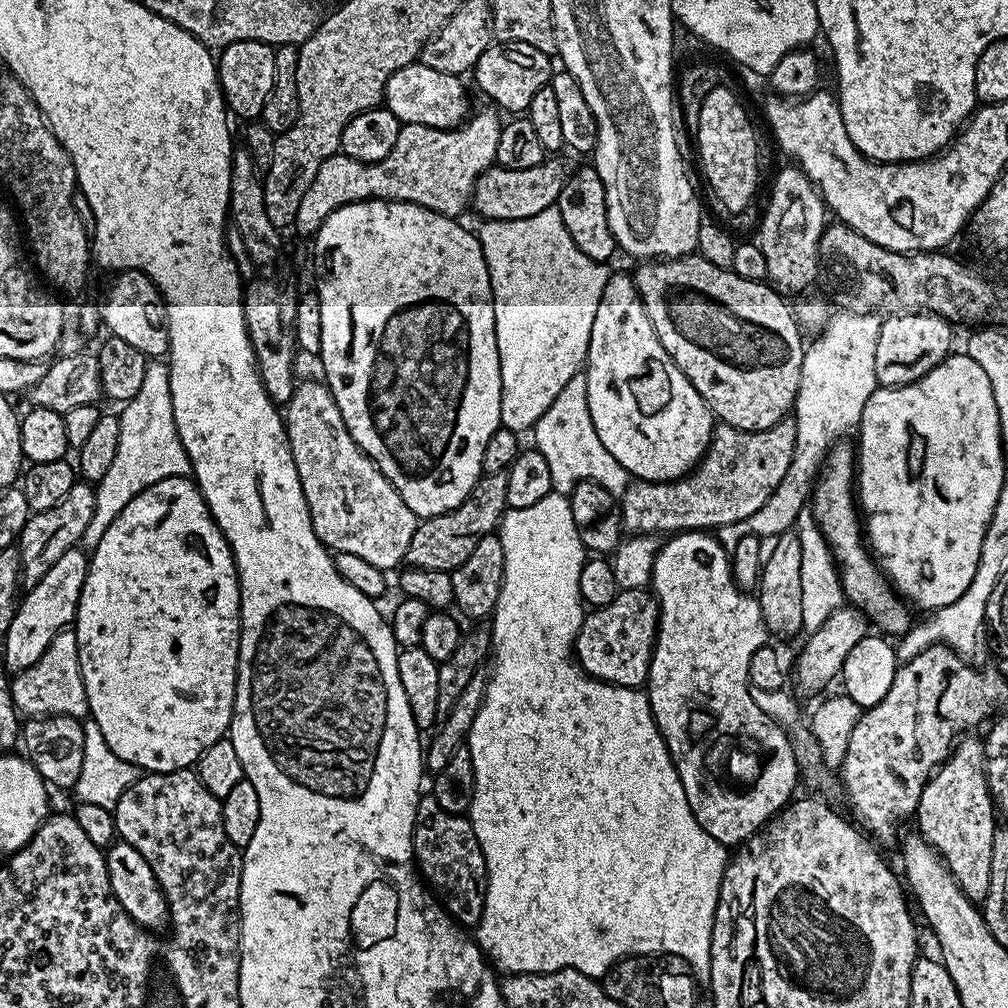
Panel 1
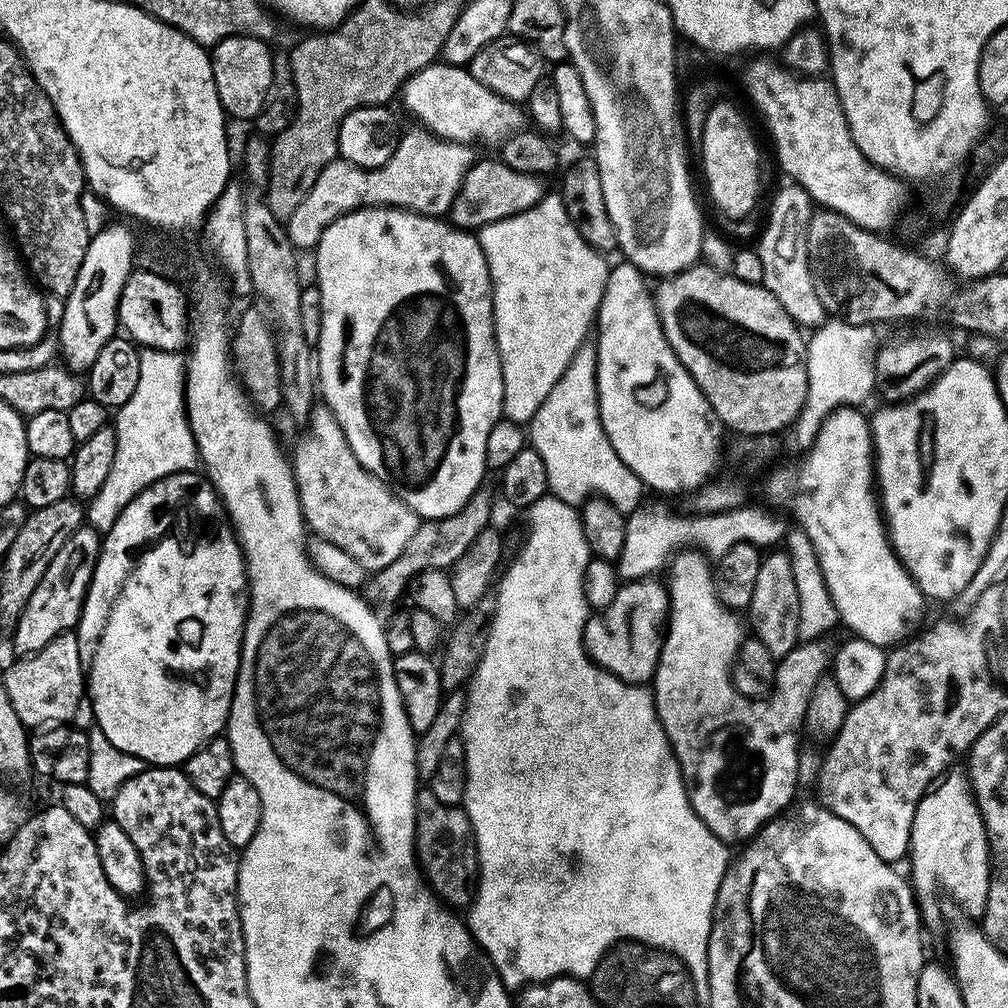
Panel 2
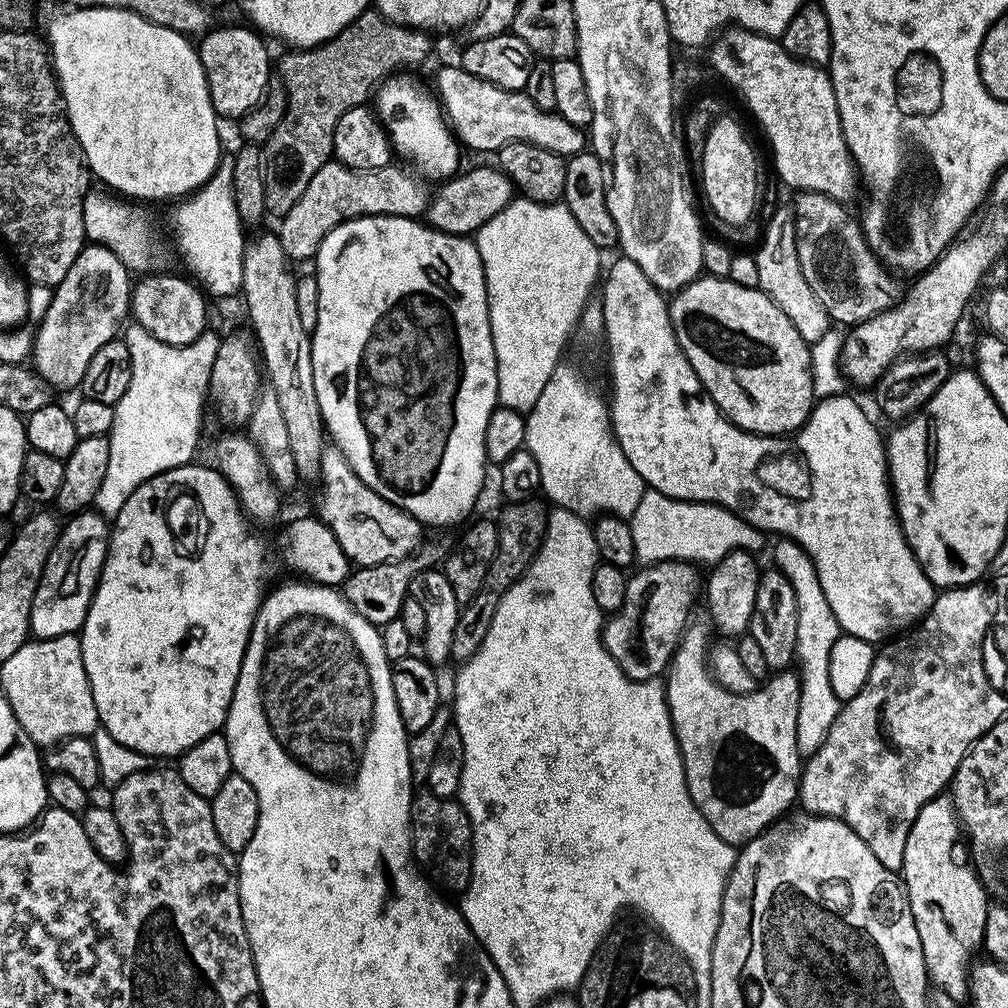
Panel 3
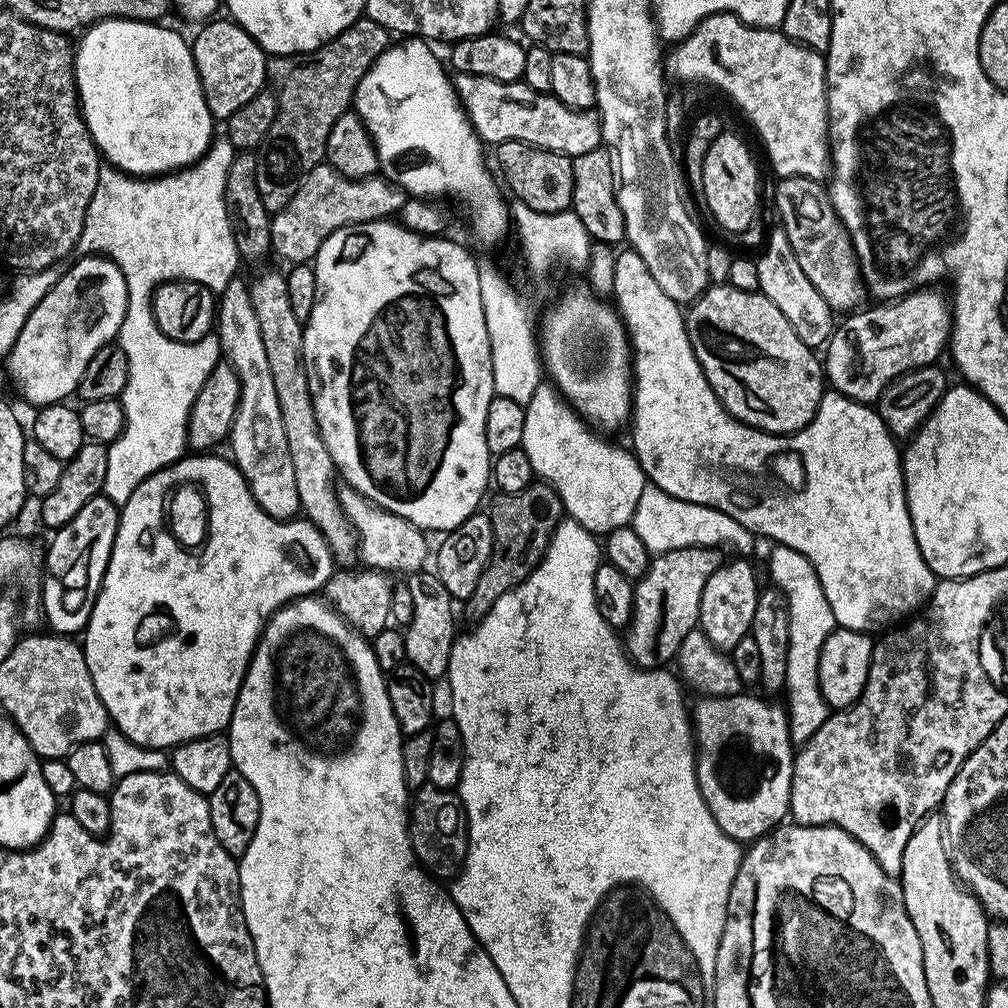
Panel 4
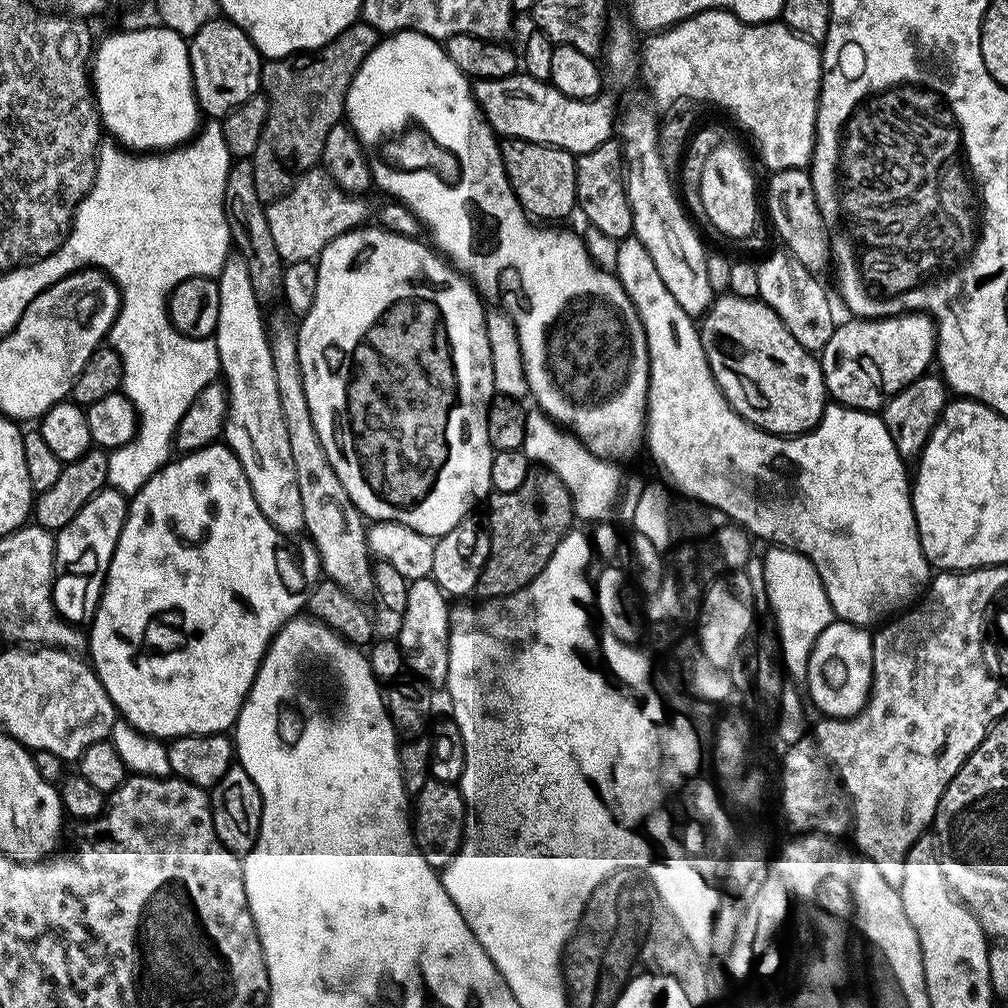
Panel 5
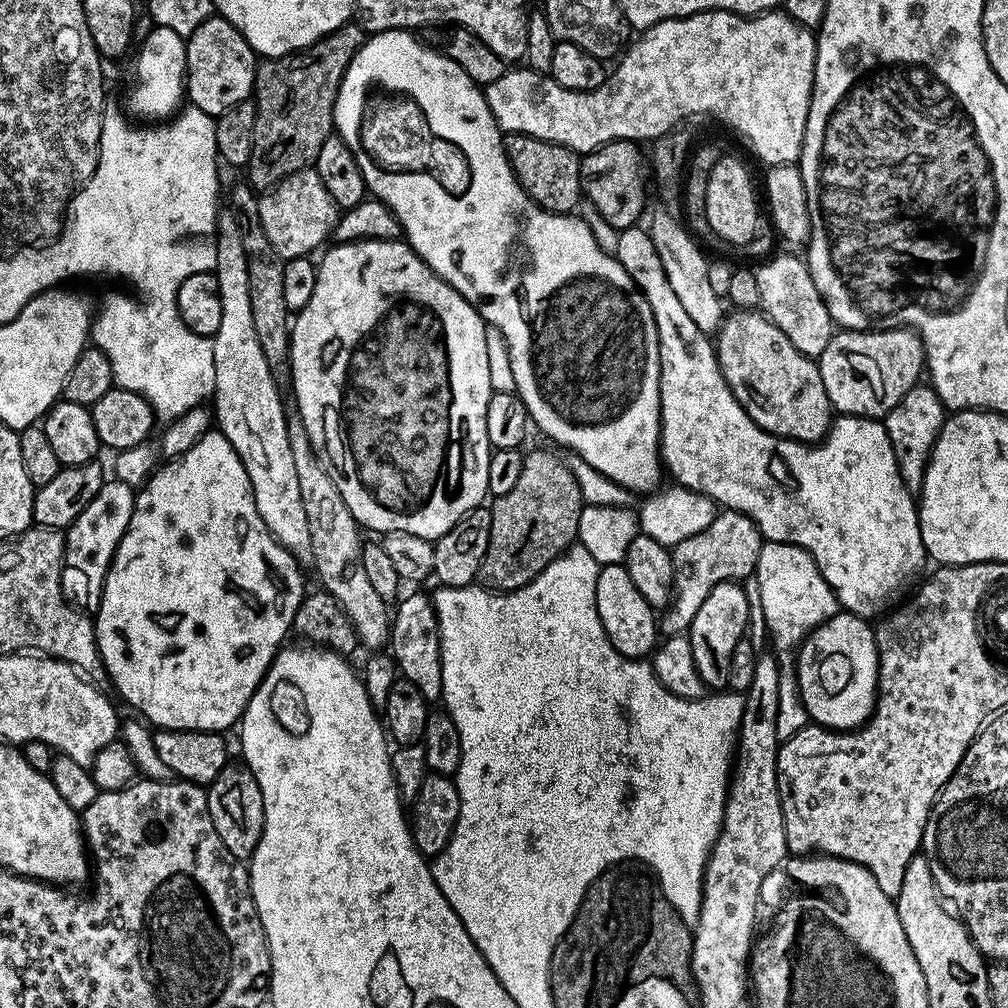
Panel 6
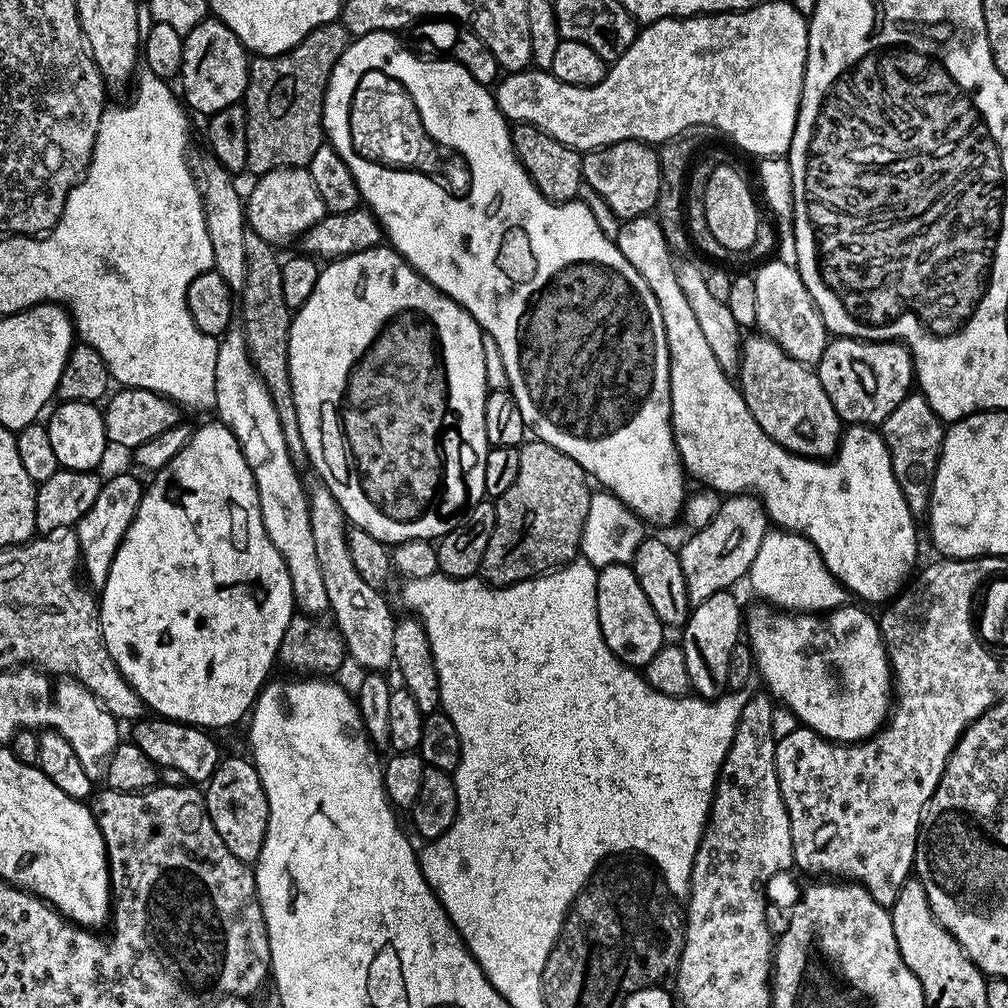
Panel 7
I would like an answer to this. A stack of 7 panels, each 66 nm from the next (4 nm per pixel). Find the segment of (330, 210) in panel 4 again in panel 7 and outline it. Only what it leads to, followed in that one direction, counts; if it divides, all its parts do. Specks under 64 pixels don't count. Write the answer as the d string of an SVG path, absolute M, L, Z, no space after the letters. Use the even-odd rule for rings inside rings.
M279 168L255 177L253 186L246 192L246 224L258 238L273 246L299 241L310 226L326 214L324 203L314 187L307 168Z

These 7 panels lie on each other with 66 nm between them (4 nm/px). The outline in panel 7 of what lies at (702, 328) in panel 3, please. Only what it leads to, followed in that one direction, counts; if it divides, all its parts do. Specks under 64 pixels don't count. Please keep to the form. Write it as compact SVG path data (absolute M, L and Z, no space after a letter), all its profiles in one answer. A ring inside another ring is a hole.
M755 334L743 341L740 350L740 371L738 387L750 414L754 414L754 422L762 426L762 430L774 442L778 442L788 452L797 456L806 456L817 460L828 460L836 455L842 439L842 421L834 410L830 398L826 398L826 390L822 390L820 377L809 365L790 358L769 336Z

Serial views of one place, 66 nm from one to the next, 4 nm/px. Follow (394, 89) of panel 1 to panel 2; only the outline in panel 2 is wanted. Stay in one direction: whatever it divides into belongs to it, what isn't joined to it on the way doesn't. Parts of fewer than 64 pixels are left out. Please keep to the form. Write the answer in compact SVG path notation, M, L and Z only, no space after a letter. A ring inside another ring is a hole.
M437 62L418 70L410 79L404 81L398 93L398 100L434 136L441 140L453 140L459 144L475 145L475 140L484 144L503 145L515 132L525 131L526 112L515 100L507 100L494 90L482 86L468 72L467 67L458 64Z

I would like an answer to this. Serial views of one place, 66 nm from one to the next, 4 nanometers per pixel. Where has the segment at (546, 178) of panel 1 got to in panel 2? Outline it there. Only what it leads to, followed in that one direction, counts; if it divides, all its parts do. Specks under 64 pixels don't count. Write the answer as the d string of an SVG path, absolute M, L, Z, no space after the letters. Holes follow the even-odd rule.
M499 158L477 159L462 178L460 193L452 203L451 223L465 230L479 230L490 222L522 214L522 210L530 210L530 206L534 206L544 197L546 194L544 183L541 177L534 174L522 174L518 170L510 170L510 166L506 166Z

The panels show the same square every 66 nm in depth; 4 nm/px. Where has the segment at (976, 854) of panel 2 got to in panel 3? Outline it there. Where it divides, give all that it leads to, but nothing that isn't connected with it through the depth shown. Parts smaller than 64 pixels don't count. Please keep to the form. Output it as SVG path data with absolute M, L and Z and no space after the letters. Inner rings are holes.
M941 794L926 802L906 838L902 879L918 926L929 981L957 1002L969 999L972 952L981 951L990 907L990 893L976 875L975 867L960 861L967 861L969 856L951 795Z

